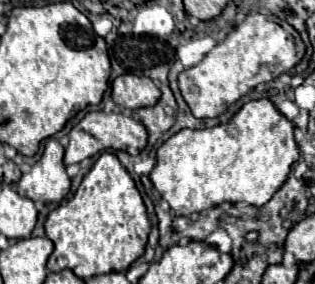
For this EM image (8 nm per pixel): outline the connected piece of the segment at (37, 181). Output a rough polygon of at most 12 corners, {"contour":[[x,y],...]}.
{"contour":[[59,141],[17,183],[35,203],[59,203],[71,189]]}

